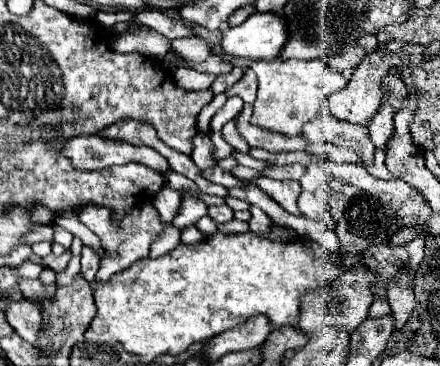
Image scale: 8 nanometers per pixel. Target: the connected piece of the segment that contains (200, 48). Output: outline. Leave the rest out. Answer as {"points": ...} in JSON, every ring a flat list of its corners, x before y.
{"points":[[189,36,189,38,173,40,171,50,173,50,175,54,183,56,185,60,191,60,191,62,193,62,193,60,201,62,201,60,205,60,205,58,211,54,207,40,203,40,203,38,199,38,199,36]]}

